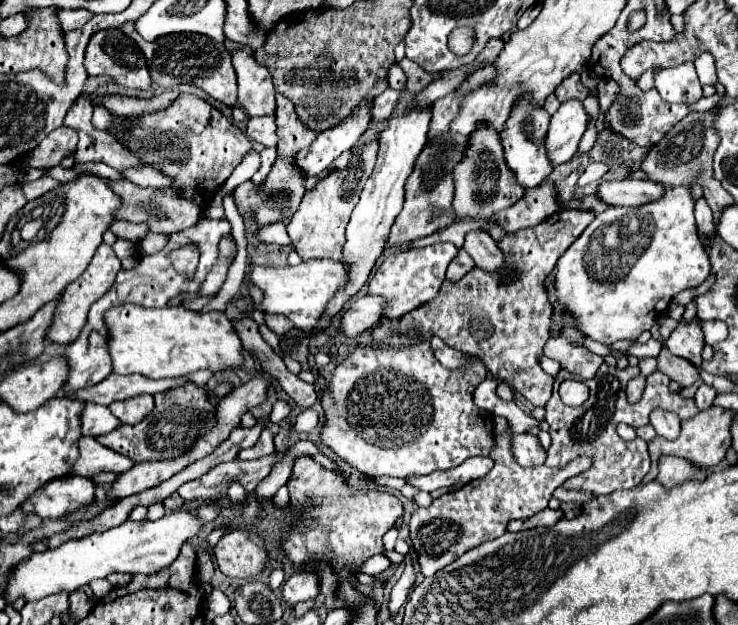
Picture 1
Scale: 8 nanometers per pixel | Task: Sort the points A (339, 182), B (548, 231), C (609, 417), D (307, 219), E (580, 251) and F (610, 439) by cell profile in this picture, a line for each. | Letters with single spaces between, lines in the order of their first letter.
A D
B
C F
E

